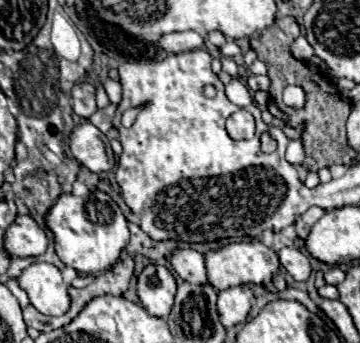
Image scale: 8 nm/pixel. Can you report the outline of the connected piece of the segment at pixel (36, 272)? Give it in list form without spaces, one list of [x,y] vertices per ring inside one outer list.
[[[34,262],[18,276],[20,288],[28,294],[30,304],[48,316],[62,316],[70,306],[66,298],[66,282],[54,264]]]

